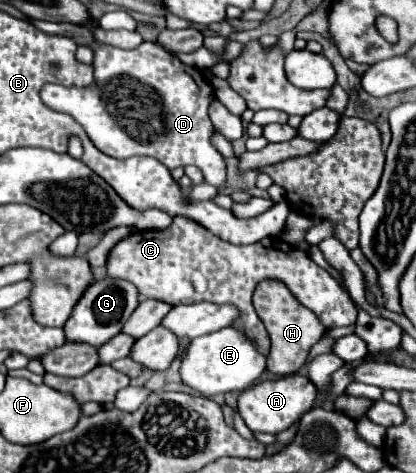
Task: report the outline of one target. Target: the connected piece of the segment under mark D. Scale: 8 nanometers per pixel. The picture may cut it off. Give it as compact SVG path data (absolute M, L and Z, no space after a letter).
M29 18L29 22L51 36L71 38L77 46L89 46L93 50L95 82L85 86L89 90L65 88L59 84L43 86L41 100L51 110L73 116L83 126L89 140L107 156L153 156L169 170L193 164L201 168L209 184L217 190L225 188L227 166L225 158L211 144L213 124L207 116L207 108L215 100L215 90L201 70L183 64L177 56L155 46L153 42L143 42L133 50L123 50L97 42L93 32L85 26L33 18Z

